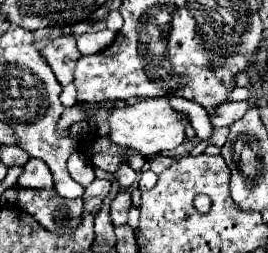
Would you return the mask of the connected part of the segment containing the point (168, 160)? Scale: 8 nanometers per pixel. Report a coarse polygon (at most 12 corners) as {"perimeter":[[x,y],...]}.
{"perimeter":[[159,154],[149,162],[150,169],[160,174],[174,158]]}

